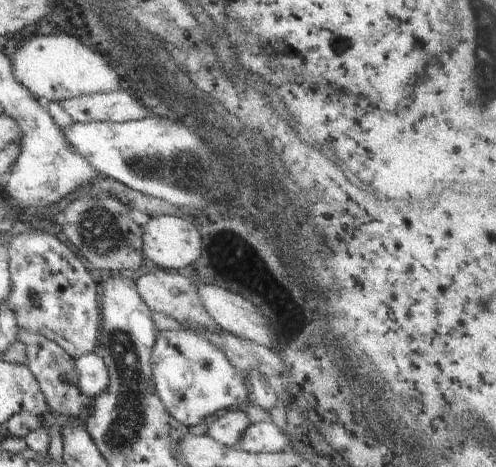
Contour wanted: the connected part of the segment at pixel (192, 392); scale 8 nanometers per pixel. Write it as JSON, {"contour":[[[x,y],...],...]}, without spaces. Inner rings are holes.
{"contour":[[[188,327],[160,331],[151,352],[151,375],[155,384],[153,393],[164,403],[166,410],[187,427],[204,424],[206,418],[216,414],[218,410],[241,409],[250,400],[247,379],[243,374],[232,366],[219,348]]]}

